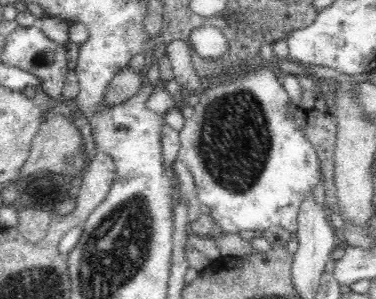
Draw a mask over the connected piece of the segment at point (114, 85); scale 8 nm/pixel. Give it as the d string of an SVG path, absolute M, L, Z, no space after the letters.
M129 65L122 68L110 81L105 89L102 102L105 106L123 104L132 96L143 91L140 72L135 72Z

